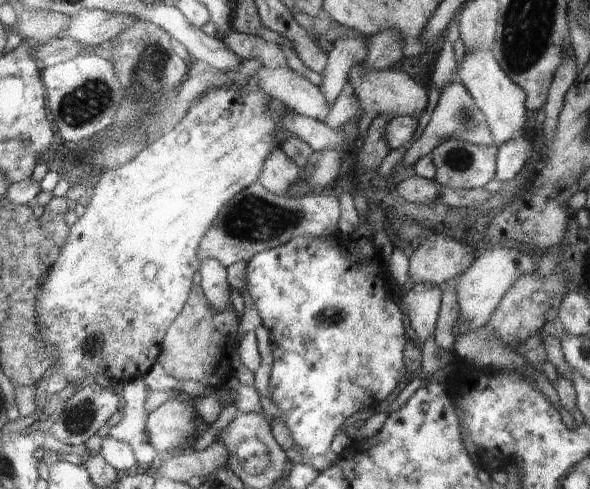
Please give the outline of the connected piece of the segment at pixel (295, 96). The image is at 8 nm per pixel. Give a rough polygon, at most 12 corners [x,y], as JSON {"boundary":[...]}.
{"boundary":[[262,67],[249,81],[291,111],[323,123],[320,88],[289,67]]}

